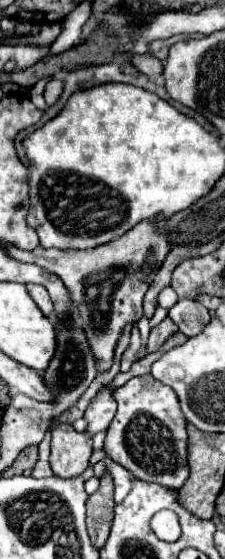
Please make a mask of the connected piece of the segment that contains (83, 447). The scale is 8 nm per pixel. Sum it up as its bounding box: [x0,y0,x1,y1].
[51,423,93,477]

